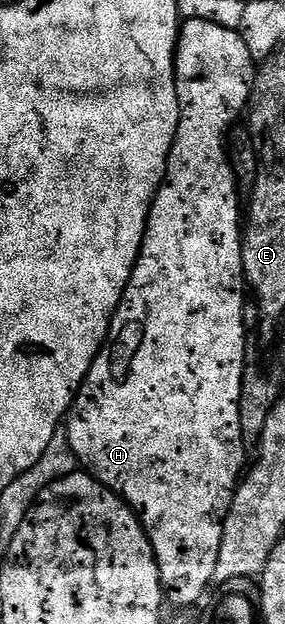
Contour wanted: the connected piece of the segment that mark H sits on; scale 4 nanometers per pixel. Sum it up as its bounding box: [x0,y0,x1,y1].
[67,18,255,606]

